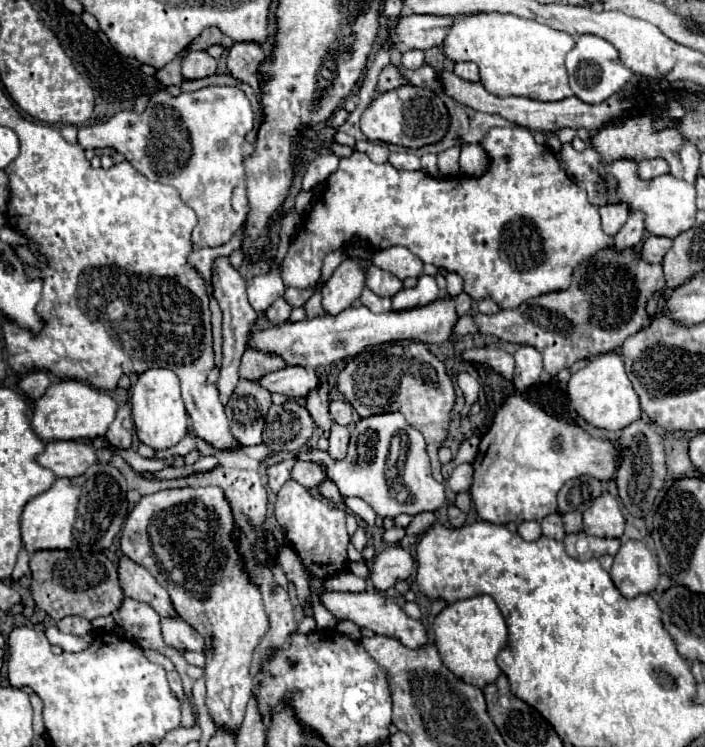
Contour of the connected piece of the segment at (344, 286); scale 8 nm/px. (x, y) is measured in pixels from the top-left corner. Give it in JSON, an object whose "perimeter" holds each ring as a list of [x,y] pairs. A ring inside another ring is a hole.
{"perimeter":[[[347,258],[327,280],[327,284],[321,290],[323,296],[323,310],[329,316],[335,316],[347,308],[351,308],[353,300],[361,296],[361,290],[365,286],[365,274],[359,270],[359,264],[355,258]]]}

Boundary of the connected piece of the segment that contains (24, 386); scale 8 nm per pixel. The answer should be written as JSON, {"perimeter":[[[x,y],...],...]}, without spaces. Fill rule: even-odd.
{"perimeter":[[[29,372],[21,382],[19,382],[19,388],[23,394],[27,394],[31,400],[37,400],[43,396],[43,392],[47,390],[49,386],[49,376],[45,372]]]}

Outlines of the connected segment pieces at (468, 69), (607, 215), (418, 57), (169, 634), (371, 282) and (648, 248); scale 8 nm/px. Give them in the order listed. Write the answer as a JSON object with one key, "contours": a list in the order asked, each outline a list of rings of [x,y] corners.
{"contours":[[[[457,62],[453,72],[463,80],[473,80],[473,82],[479,80],[479,70],[477,70],[477,64],[473,62]]],[[[607,204],[607,206],[601,206],[599,208],[599,214],[601,214],[603,230],[609,236],[615,236],[619,232],[619,228],[623,226],[623,222],[627,220],[629,208],[623,206],[623,204]]],[[[409,50],[409,52],[405,52],[405,54],[401,56],[401,64],[403,64],[405,68],[411,68],[411,70],[423,66],[423,52],[421,52],[421,50]]],[[[179,616],[177,618],[161,618],[161,632],[163,632],[165,642],[181,652],[183,650],[203,652],[203,648],[205,648],[205,638]]],[[[373,266],[367,272],[367,288],[371,288],[381,298],[393,298],[399,290],[403,290],[403,282],[395,278],[391,272],[385,272]]],[[[649,236],[643,244],[643,252],[641,256],[647,262],[661,262],[667,254],[667,250],[671,248],[671,238],[661,238],[661,236]]]]}

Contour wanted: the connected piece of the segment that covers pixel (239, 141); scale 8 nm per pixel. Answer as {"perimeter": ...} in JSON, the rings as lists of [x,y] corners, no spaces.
{"perimeter":[[[205,86],[179,96],[159,90],[149,98],[143,114],[123,110],[105,124],[79,128],[79,144],[91,150],[115,148],[145,178],[177,188],[183,202],[197,214],[191,242],[197,248],[205,248],[229,242],[245,224],[249,204],[243,210],[235,210],[231,200],[235,190],[245,186],[243,162],[255,152],[255,146],[245,136],[253,128],[253,106],[237,86]]]}

